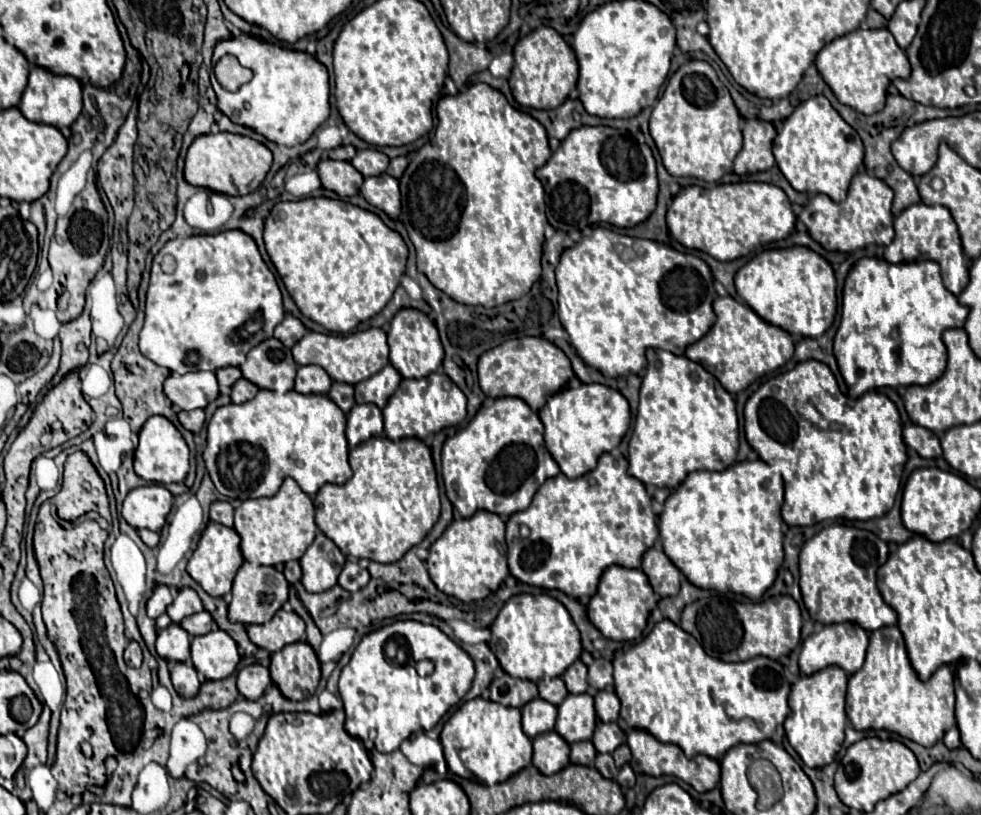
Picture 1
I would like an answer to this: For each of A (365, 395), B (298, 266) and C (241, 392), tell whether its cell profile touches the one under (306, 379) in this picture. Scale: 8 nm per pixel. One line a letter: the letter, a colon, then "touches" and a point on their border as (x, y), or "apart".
A: apart
B: apart
C: apart

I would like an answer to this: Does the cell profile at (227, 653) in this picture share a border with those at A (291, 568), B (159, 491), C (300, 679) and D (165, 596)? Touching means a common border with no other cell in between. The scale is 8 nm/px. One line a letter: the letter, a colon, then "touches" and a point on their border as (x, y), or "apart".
A: apart
B: apart
C: apart
D: apart

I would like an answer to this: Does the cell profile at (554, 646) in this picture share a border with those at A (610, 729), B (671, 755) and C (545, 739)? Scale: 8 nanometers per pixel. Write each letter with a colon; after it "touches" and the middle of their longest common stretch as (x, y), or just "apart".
A: apart
B: apart
C: apart

